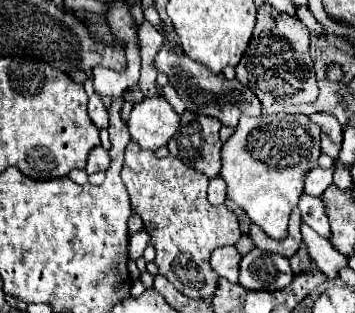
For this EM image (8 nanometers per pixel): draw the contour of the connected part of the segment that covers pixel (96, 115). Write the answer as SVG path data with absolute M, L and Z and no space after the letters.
M98 95L90 97L90 101L88 101L88 115L90 115L90 119L94 121L94 125L98 129L108 127L108 109L104 107L104 103L100 101Z

